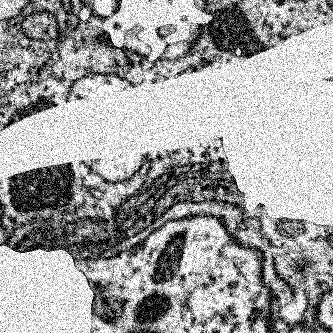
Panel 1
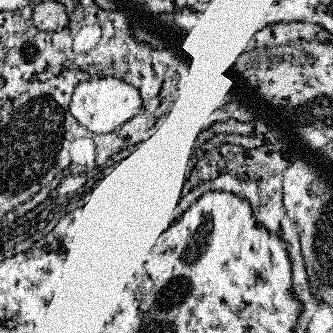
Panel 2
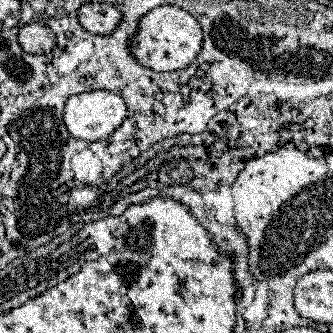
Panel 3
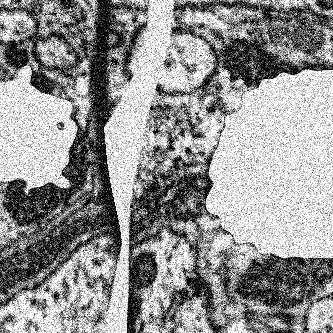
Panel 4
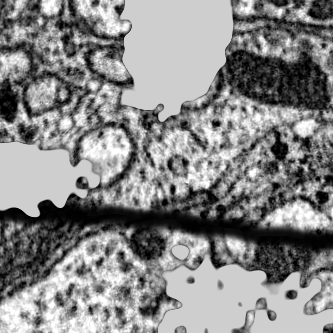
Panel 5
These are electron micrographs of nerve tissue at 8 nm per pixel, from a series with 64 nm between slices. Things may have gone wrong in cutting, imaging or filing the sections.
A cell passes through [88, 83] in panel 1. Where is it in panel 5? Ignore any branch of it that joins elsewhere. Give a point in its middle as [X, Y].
[104, 154]

